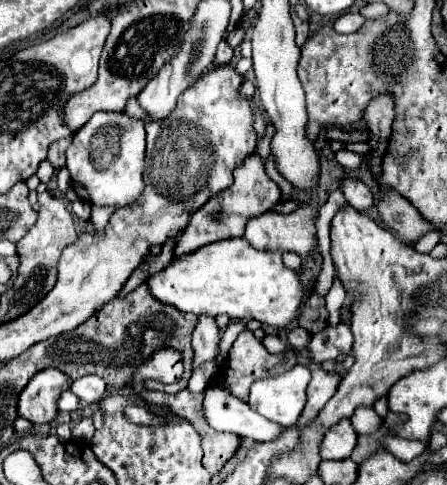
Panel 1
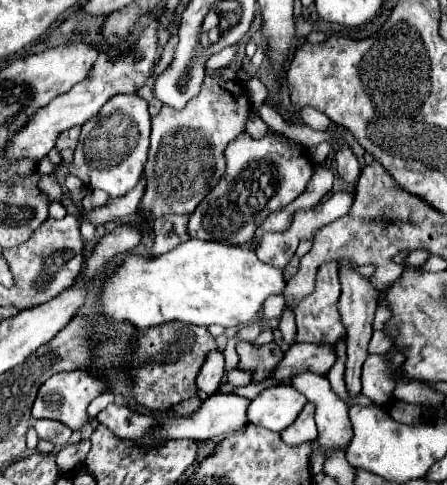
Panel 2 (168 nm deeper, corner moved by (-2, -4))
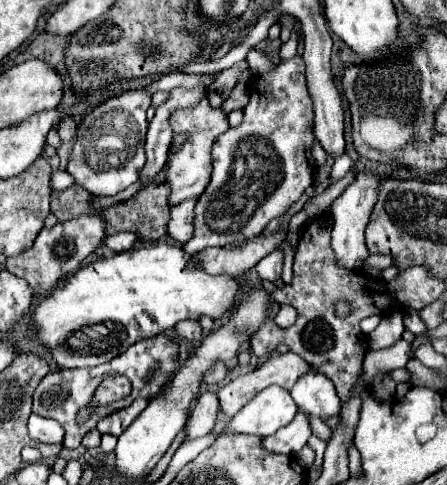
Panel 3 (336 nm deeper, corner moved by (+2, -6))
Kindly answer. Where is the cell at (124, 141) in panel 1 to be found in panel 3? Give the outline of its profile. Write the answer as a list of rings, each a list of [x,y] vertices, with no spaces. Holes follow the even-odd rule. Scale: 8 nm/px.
[[[144,88],[124,92],[94,108],[78,126],[76,142],[68,158],[68,174],[94,196],[116,196],[130,184],[138,182],[140,168],[146,164],[146,110],[152,94]]]

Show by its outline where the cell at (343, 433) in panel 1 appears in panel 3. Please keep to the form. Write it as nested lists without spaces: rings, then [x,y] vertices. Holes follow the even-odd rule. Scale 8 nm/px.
[[[306,372],[290,392],[294,392],[296,406],[306,414],[326,418],[340,412],[340,398],[334,390],[334,384],[322,372]]]

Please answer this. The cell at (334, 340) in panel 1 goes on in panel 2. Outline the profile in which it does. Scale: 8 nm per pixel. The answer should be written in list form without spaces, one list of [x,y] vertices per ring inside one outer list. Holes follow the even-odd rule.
[[[294,344],[284,352],[282,362],[272,372],[272,378],[288,384],[292,376],[302,372],[314,372],[326,376],[336,362],[334,346],[326,344]]]

